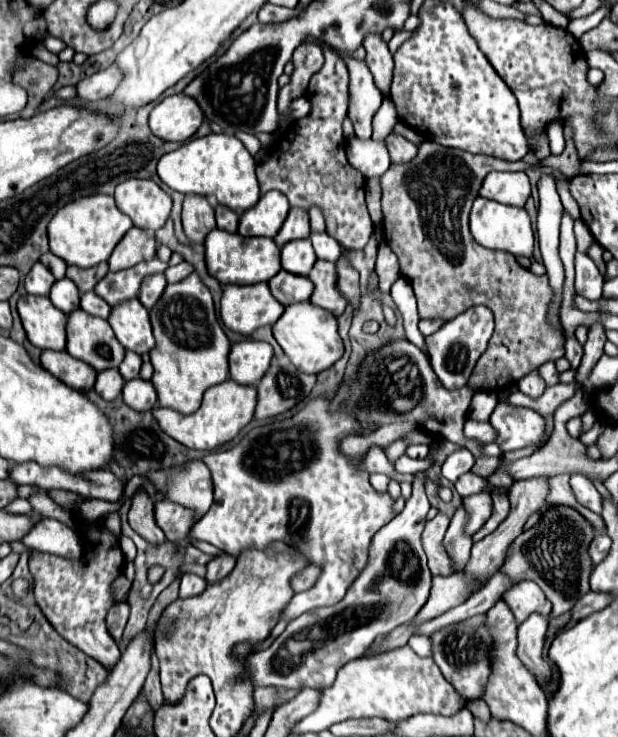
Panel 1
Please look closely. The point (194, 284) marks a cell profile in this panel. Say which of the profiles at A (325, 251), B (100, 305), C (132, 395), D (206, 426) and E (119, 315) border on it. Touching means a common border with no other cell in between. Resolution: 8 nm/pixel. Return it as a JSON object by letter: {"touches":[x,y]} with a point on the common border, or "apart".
{"A":"apart","B":"apart","C":{"touches":[156,392]},"D":{"touches":[200,402]},"E":{"touches":[152,332]}}

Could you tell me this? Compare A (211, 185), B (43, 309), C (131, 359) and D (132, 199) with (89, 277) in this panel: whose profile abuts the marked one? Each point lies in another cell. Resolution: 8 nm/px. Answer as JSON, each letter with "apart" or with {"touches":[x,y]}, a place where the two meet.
{"A":"apart","B":"apart","C":"apart","D":"apart"}

